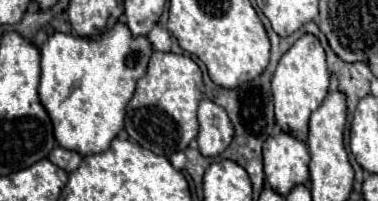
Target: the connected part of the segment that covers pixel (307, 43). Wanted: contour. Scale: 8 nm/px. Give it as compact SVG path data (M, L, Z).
M314 35L300 37L280 59L274 79L272 79L272 97L274 97L274 115L282 131L294 135L296 139L306 141L308 119L322 105L328 95L330 75L326 69L326 55L320 41Z

